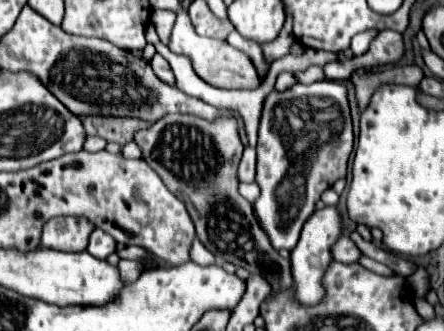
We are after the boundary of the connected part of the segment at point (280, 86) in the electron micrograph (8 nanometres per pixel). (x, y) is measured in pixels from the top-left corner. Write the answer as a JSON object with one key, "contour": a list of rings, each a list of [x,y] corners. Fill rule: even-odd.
{"contour":[[[281,72],[281,74],[277,76],[277,84],[274,86],[275,92],[283,92],[285,88],[291,88],[295,82],[297,82],[297,80],[293,78],[291,72]]]}

